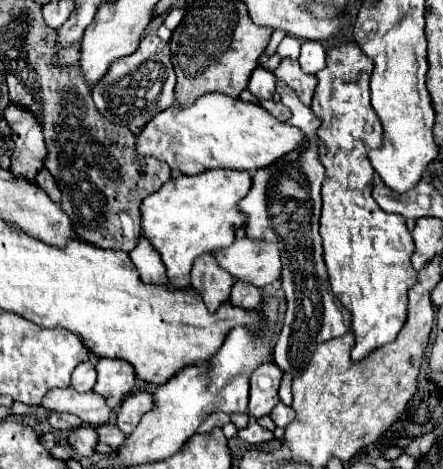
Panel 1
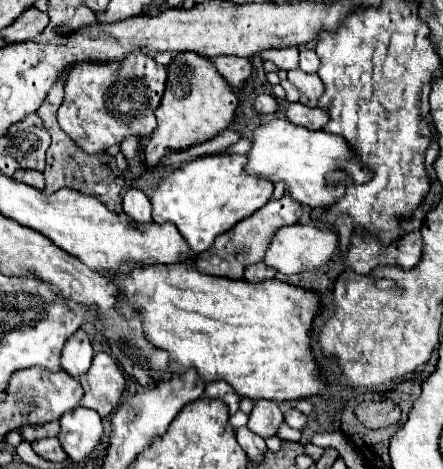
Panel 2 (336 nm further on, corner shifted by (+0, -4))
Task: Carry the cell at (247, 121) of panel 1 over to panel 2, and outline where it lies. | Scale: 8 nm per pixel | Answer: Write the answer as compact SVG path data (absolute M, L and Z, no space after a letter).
M275 116L269 122L257 126L253 130L253 140L251 140L251 148L247 152L247 164L245 164L245 172L257 178L265 178L273 184L283 182L285 190L293 196L293 200L301 202L301 204L309 204L313 208L321 208L323 204L333 204L333 200L337 200L345 188L329 188L325 182L325 174L333 172L333 170L345 170L349 172L349 176L357 182L363 184L365 180L369 180L369 170L363 168L357 158L353 158L349 146L345 144L345 140L337 134L329 134L323 130L307 130L303 126L295 126L289 120L285 120L283 116Z

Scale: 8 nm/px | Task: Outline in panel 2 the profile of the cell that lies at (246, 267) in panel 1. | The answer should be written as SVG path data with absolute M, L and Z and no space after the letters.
M293 224L293 226L279 228L279 232L273 236L265 252L263 262L281 274L299 274L299 272L315 270L321 264L325 264L333 256L335 248L337 248L337 236L333 230L317 228L311 224Z

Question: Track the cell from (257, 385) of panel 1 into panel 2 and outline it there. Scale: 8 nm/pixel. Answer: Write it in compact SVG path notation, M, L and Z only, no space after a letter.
M257 400L253 406L253 412L249 414L249 428L261 436L261 438L269 438L275 436L279 424L283 422L283 412L279 410L277 402L271 400Z

